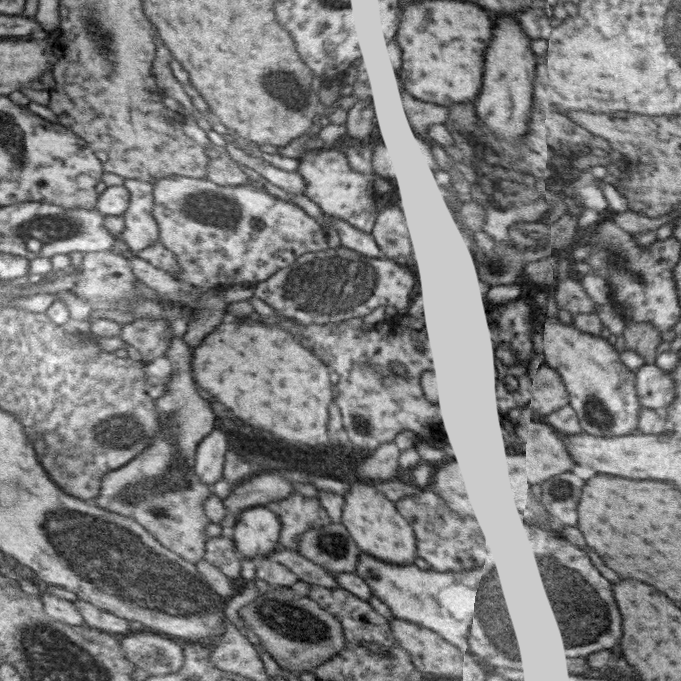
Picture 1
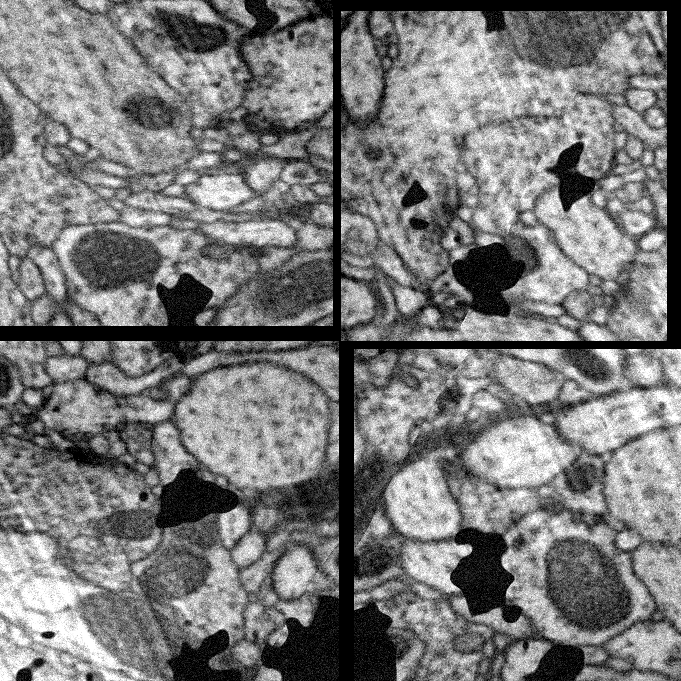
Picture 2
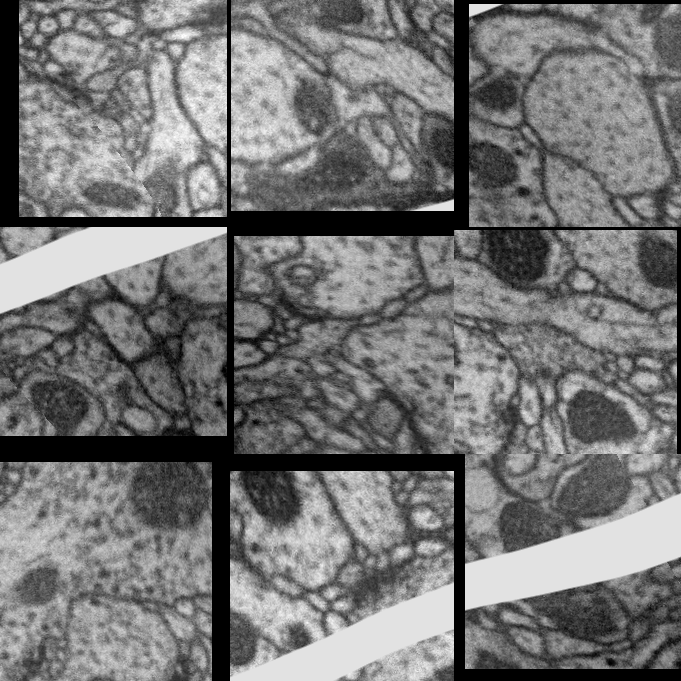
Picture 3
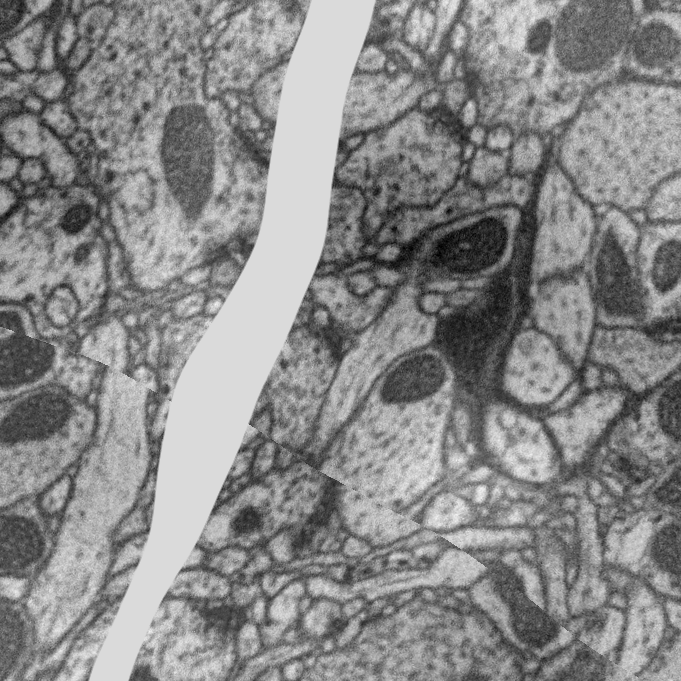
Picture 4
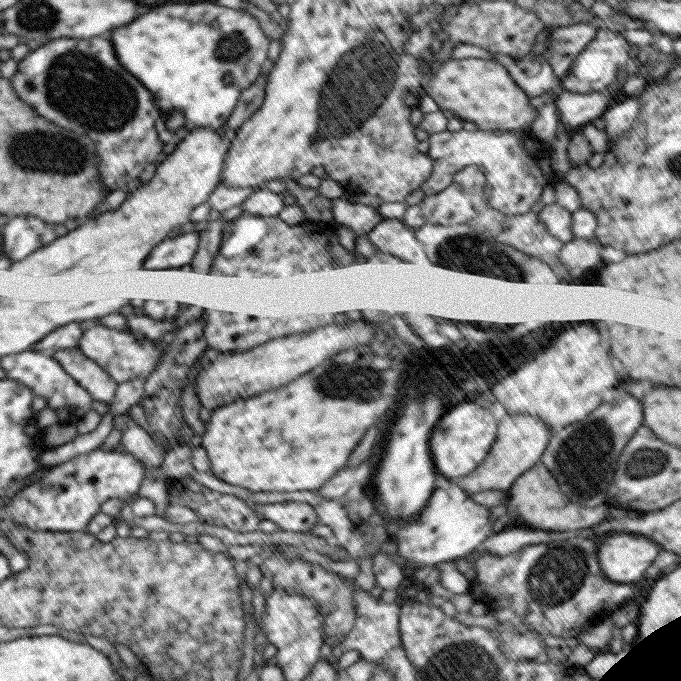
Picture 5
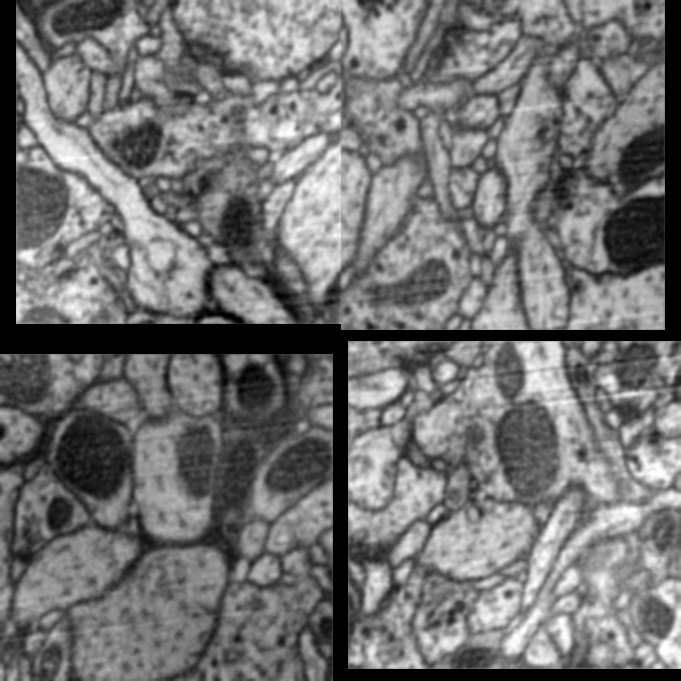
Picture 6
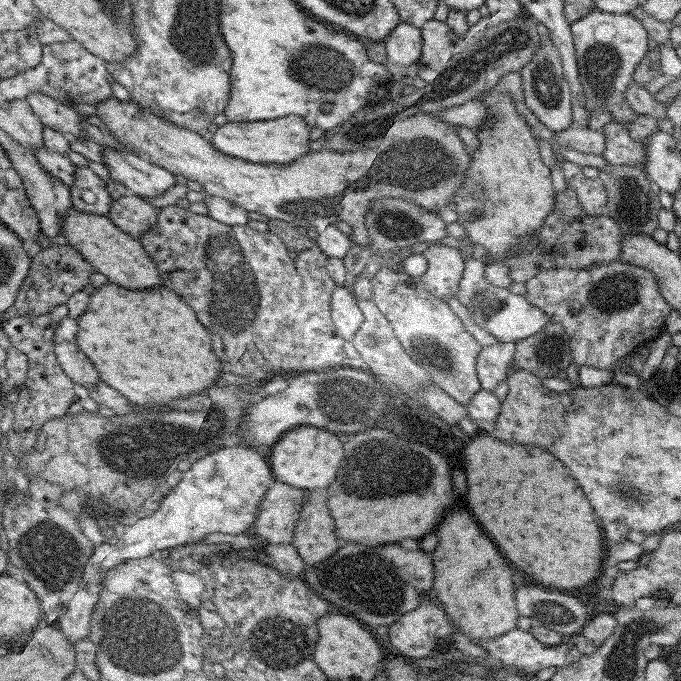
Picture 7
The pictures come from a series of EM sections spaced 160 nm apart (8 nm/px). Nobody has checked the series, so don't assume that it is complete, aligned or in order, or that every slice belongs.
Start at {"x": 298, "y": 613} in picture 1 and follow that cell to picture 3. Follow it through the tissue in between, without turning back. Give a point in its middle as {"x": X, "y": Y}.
{"x": 57, "y": 417}

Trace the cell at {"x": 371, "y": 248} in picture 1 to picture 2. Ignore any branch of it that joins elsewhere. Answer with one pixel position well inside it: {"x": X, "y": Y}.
{"x": 262, "y": 233}

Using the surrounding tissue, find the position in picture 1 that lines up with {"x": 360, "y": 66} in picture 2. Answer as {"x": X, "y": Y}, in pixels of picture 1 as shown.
{"x": 511, "y": 42}

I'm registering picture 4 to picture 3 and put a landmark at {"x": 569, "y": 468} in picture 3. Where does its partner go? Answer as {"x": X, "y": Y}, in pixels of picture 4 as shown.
{"x": 498, "y": 632}

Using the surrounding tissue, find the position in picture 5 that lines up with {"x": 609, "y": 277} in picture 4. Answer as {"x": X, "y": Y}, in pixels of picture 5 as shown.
{"x": 586, "y": 433}

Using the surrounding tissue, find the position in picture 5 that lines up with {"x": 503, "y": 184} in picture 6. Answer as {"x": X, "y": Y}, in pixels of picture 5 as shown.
{"x": 139, "y": 258}

